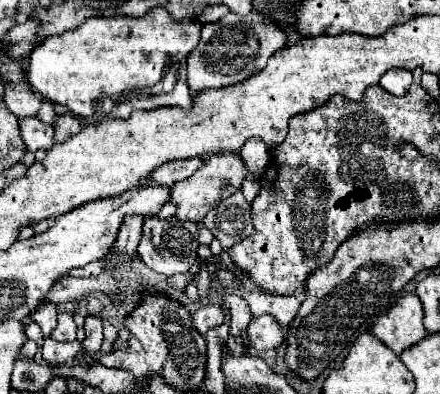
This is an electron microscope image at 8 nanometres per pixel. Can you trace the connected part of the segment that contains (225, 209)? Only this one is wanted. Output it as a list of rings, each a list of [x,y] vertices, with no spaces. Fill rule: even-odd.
[[[240,190],[230,198],[222,200],[216,208],[212,208],[212,212],[206,214],[202,224],[220,240],[222,248],[230,248],[252,236],[254,232],[250,204]]]

